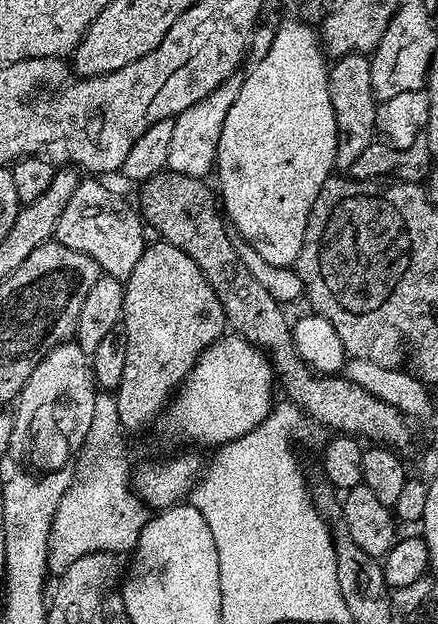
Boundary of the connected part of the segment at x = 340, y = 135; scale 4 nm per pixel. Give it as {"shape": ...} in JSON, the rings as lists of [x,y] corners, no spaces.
{"shape":[[[346,54],[334,59],[327,71],[329,76],[329,100],[333,100],[333,116],[337,120],[337,152],[335,153],[335,165],[340,171],[350,171],[353,160],[369,148],[371,142],[376,141],[375,108],[377,99],[373,92],[373,76],[371,75],[371,60],[365,54]]]}

